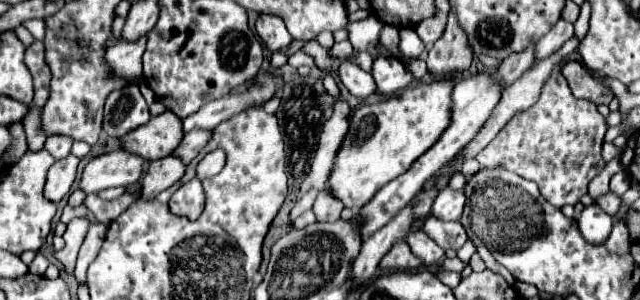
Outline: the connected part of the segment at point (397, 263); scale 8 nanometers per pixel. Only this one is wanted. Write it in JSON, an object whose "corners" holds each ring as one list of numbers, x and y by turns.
{"corners":[[400,241,396,243,382,259,380,269,382,271,416,271,422,267,422,261,418,257,414,257,414,253,410,251,410,247]]}

